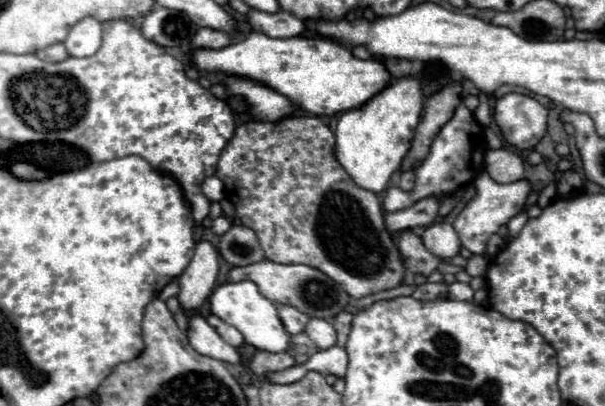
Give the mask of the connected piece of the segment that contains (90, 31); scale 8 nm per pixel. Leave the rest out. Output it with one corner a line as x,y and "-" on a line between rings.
95,17
81,19
67,35
63,43
71,57
95,55
101,47
101,23

